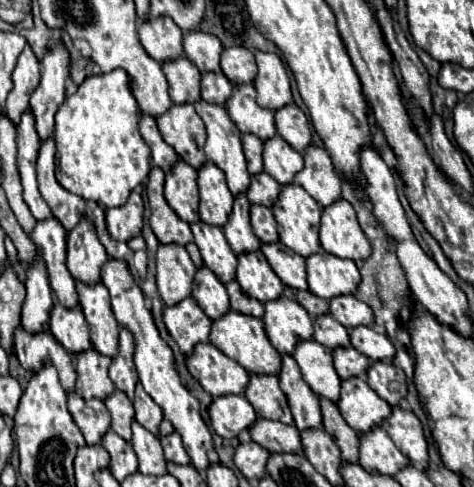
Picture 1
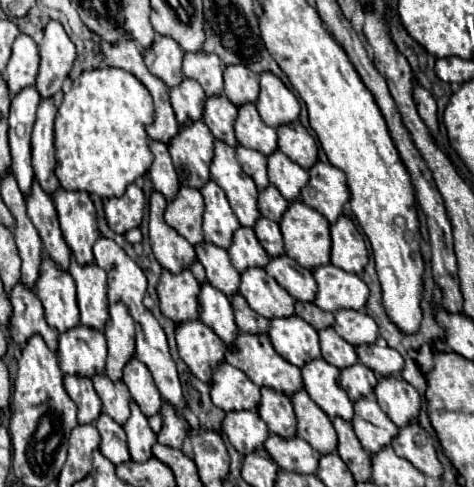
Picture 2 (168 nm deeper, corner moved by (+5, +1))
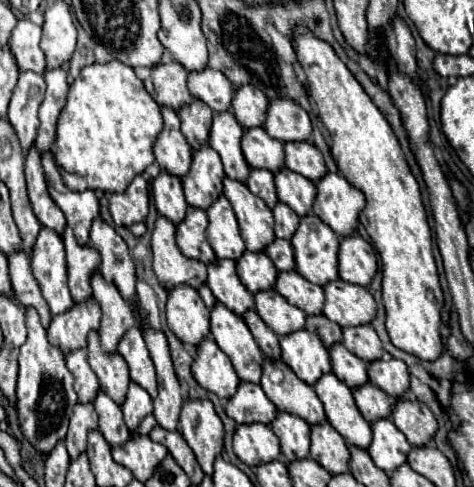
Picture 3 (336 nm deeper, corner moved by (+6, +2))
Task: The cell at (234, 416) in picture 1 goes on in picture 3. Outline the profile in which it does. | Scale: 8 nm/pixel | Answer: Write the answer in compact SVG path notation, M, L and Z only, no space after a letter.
M243 423L233 435L235 455L249 467L257 467L265 461L281 457L281 447L277 435L269 425L263 423Z

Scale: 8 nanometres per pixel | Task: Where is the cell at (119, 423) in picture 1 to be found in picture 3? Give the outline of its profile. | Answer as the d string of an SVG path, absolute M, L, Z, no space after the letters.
M89 333L87 351L89 351L89 365L95 371L101 389L117 405L123 405L125 395L127 395L127 387L129 387L129 369L125 365L125 359L119 353L107 355L99 345L97 333Z

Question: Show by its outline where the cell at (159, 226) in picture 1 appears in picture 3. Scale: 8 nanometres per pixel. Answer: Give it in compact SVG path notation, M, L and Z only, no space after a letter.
M163 215L155 221L151 237L153 271L167 289L181 283L199 289L207 281L207 267L197 259L187 259L181 249L177 249L177 243L173 241L173 225L175 223Z

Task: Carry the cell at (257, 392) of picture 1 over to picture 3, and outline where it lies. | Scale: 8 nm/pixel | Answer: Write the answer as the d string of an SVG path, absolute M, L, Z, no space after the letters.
M277 411L269 427L279 437L281 451L287 461L293 461L293 457L309 457L309 423L307 421L303 421L293 413Z

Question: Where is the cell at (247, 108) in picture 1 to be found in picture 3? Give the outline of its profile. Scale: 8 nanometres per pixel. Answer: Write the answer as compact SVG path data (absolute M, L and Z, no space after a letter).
M263 127L245 129L241 137L241 147L249 167L279 171L283 167L283 143L269 137Z

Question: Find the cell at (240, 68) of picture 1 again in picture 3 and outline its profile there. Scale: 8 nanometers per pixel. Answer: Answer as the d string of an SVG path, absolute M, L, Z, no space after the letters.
M241 85L231 101L231 111L241 123L241 127L249 129L253 125L261 125L265 121L265 105L269 99L253 85Z

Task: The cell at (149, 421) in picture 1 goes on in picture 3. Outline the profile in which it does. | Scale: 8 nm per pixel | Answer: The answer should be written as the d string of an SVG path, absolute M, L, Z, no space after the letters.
M139 327L129 329L125 337L119 341L119 353L129 365L131 381L141 385L151 399L157 397L157 379L155 379L155 365L147 351L147 345L143 341L143 333Z

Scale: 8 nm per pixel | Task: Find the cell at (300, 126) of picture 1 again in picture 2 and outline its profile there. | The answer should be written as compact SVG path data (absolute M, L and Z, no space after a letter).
M300 122L278 128L278 148L304 170L310 170L318 160L318 146Z

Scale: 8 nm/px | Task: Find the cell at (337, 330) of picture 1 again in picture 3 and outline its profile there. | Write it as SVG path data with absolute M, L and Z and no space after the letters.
M335 343L329 347L329 357L333 365L333 373L345 381L353 389L353 385L361 385L361 381L367 381L367 363L347 351L341 343Z

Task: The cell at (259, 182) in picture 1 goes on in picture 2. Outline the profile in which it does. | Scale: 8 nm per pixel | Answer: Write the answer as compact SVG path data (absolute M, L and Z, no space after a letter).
M268 186L266 190L260 192L258 206L260 206L260 212L264 218L270 218L272 222L280 222L282 214L286 212L288 202L286 202L286 198L282 198L282 194L278 194L278 190L274 186Z

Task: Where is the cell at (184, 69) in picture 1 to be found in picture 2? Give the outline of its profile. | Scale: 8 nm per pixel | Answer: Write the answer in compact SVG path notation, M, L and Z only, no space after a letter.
M184 78L184 82L170 90L170 102L176 112L176 118L182 128L198 122L202 118L202 102L206 100L206 94L198 82Z

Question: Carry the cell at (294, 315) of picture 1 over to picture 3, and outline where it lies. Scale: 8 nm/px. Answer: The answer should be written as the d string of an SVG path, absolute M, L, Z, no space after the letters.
M305 329L293 331L279 339L281 345L281 359L301 377L305 383L313 385L321 373L331 371L331 361L327 347L323 341Z

